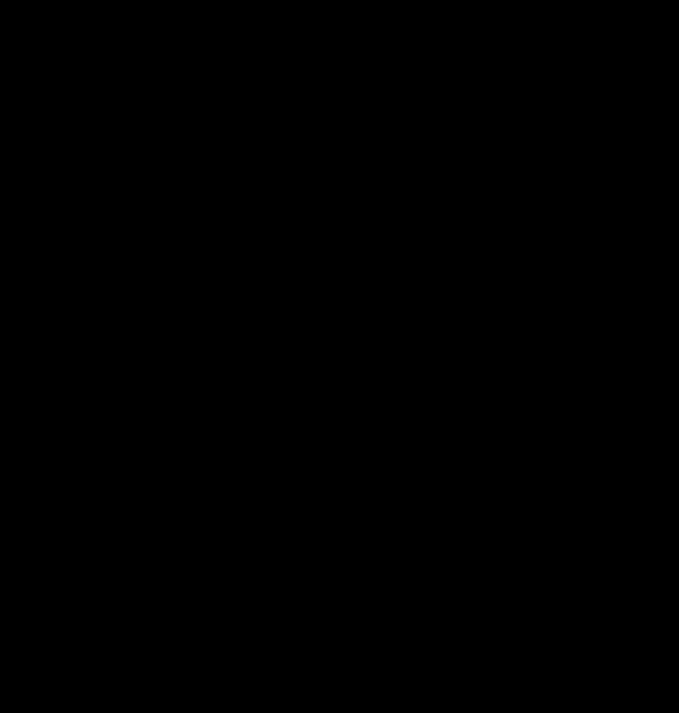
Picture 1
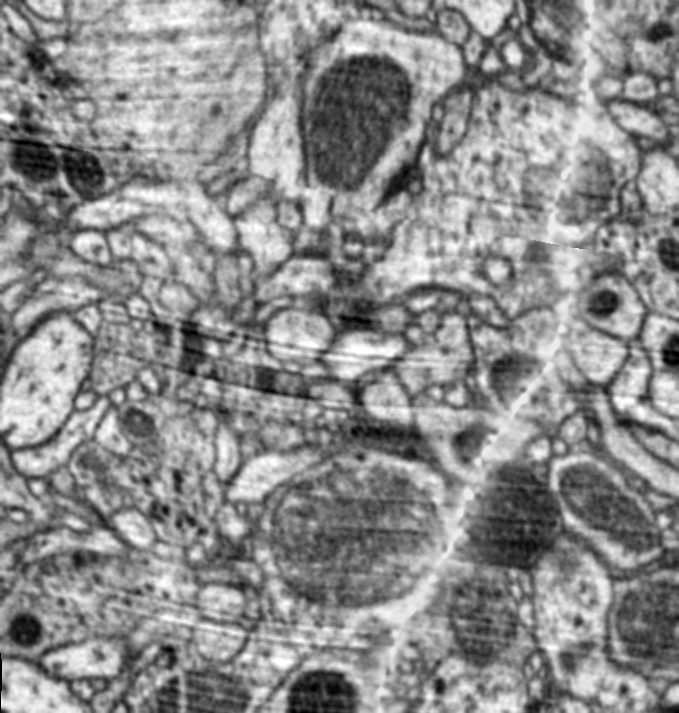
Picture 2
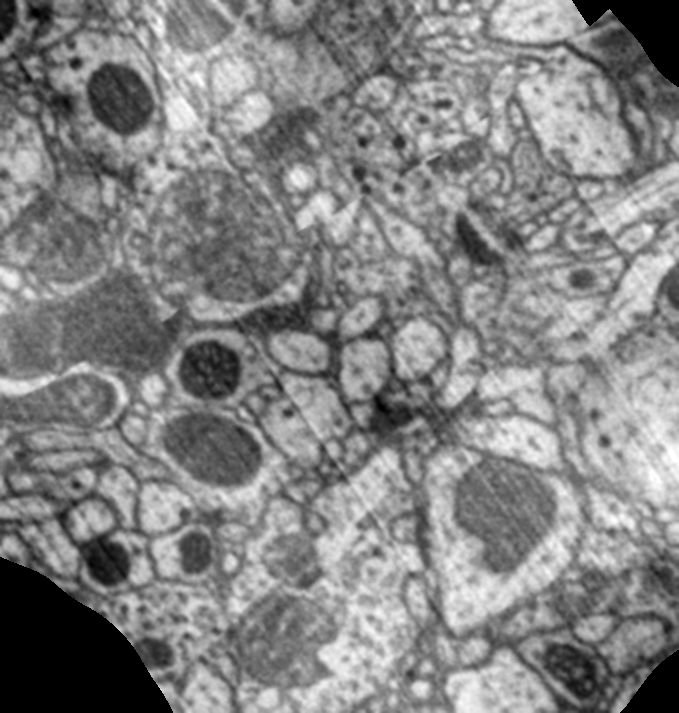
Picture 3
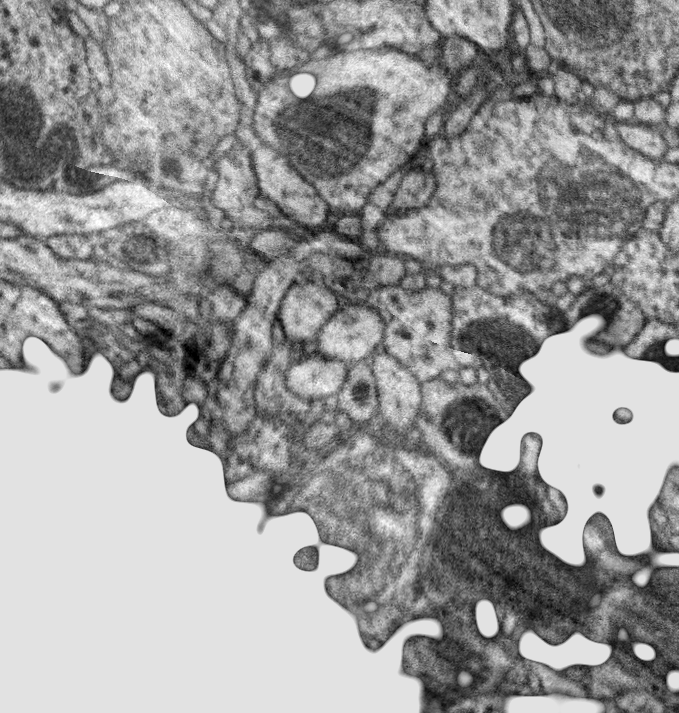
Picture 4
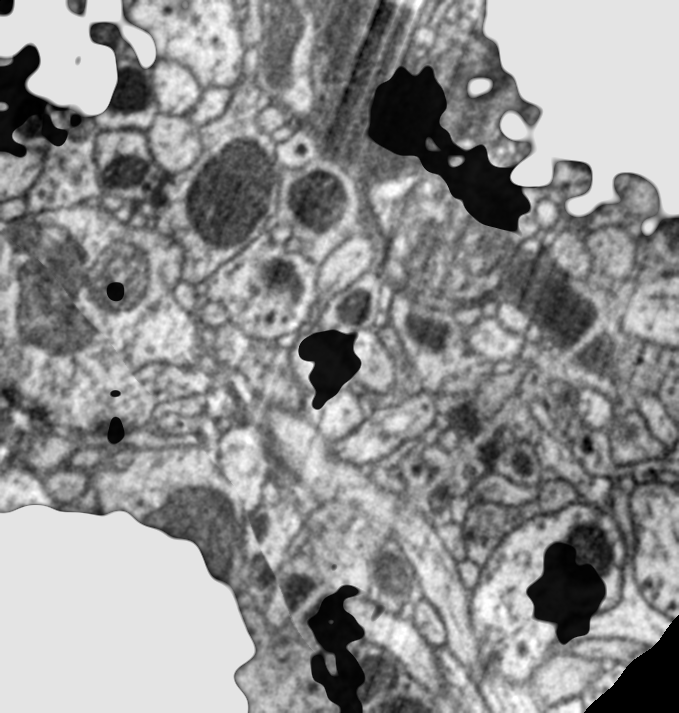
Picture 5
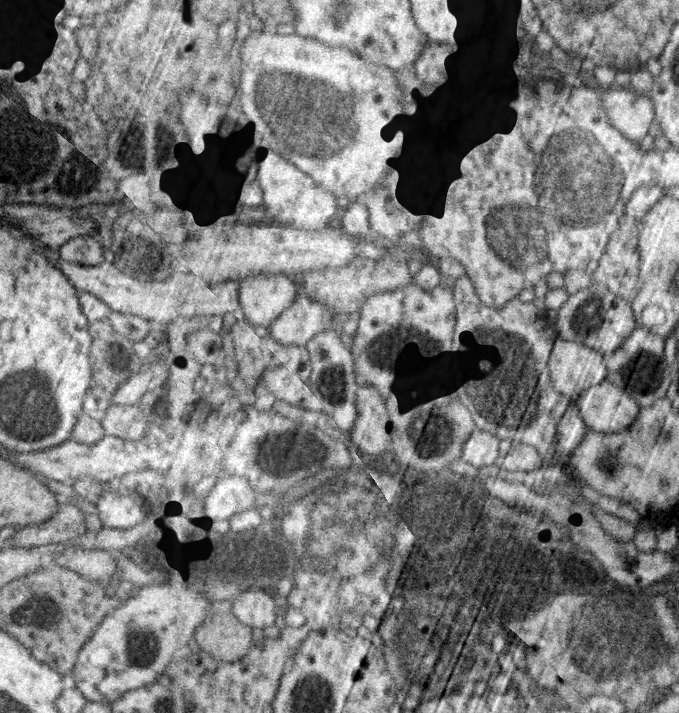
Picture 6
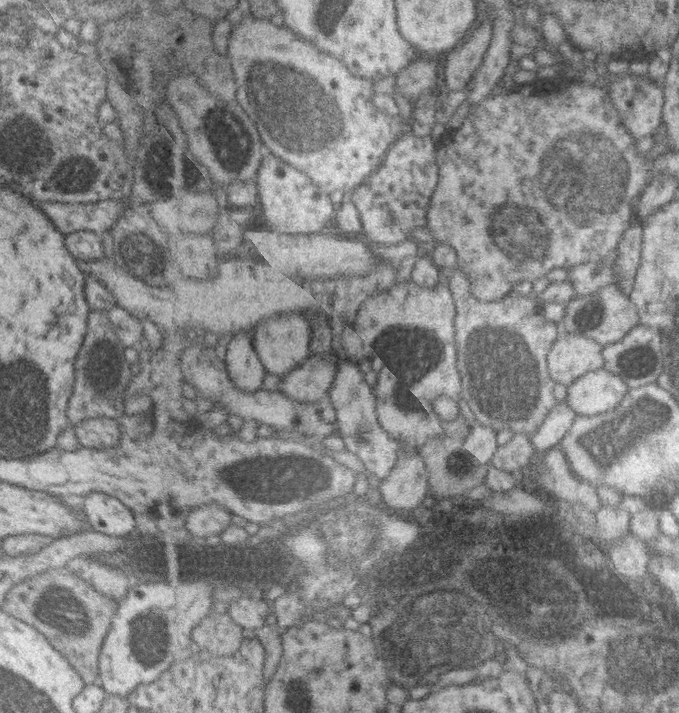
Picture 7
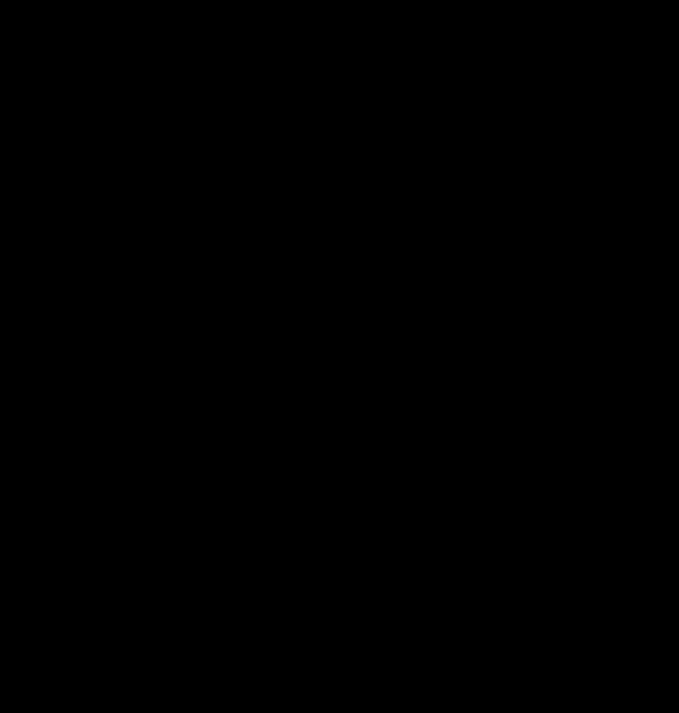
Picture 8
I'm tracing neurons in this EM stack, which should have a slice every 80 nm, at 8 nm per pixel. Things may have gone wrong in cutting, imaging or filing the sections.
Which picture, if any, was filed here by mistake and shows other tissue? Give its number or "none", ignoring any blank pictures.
none

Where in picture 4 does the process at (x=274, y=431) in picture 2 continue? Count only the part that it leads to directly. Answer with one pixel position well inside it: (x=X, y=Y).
(x=272, y=389)

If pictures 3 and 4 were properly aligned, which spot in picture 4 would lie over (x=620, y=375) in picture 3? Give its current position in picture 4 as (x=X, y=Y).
(x=161, y=149)

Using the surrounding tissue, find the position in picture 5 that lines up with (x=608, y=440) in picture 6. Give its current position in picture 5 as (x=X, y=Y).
(x=204, y=69)

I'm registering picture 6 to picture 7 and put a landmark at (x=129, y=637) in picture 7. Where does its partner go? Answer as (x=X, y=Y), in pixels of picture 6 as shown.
(x=119, y=639)

